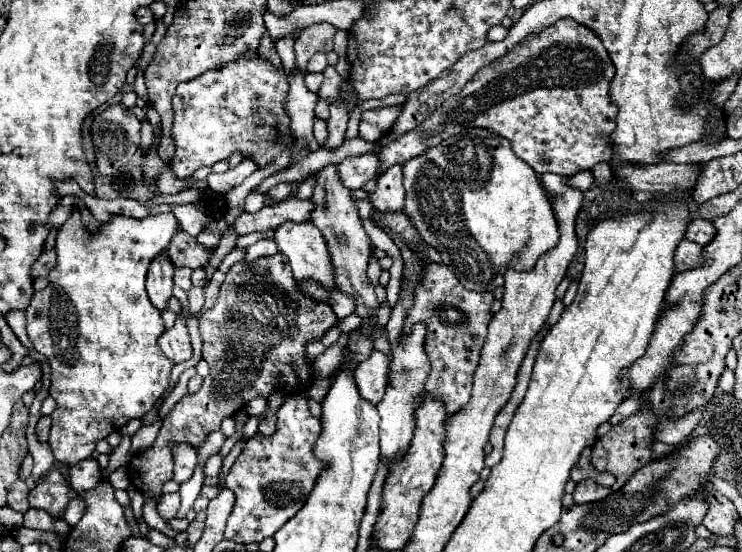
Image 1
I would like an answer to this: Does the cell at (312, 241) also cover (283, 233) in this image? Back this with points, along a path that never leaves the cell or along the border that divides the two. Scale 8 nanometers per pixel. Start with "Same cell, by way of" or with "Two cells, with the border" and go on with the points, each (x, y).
Same cell, by way of (293, 238)

